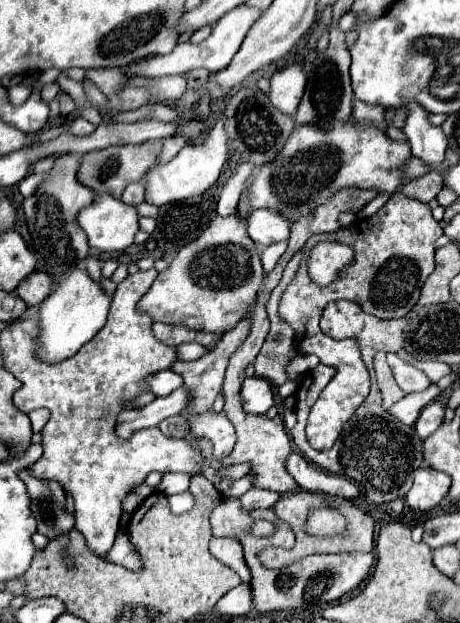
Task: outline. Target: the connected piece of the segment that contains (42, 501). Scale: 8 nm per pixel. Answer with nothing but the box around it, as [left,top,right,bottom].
[18,468,74,540]

